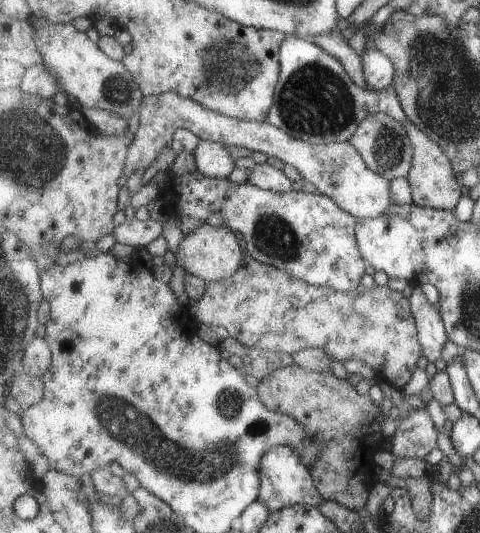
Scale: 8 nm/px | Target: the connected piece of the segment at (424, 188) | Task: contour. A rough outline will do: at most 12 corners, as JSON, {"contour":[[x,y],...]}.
{"contour":[[406,125],[415,204],[447,212],[462,198],[450,158]]}

